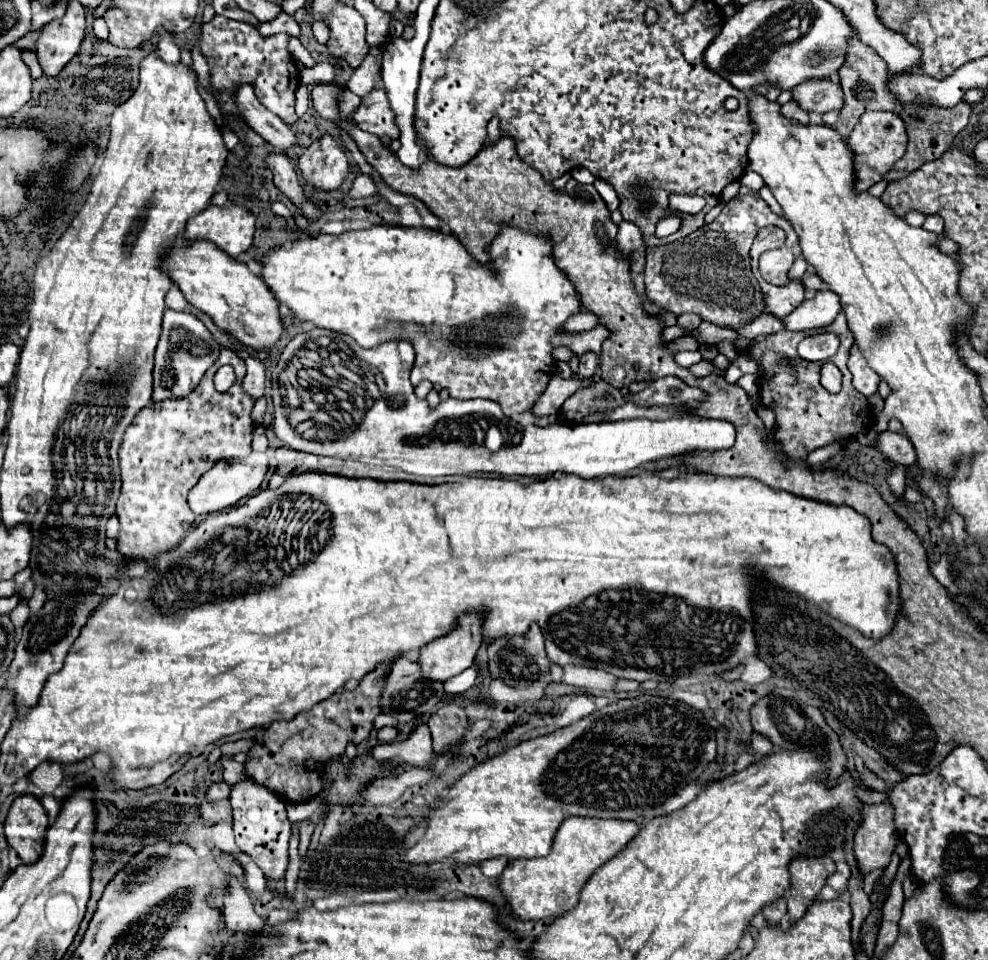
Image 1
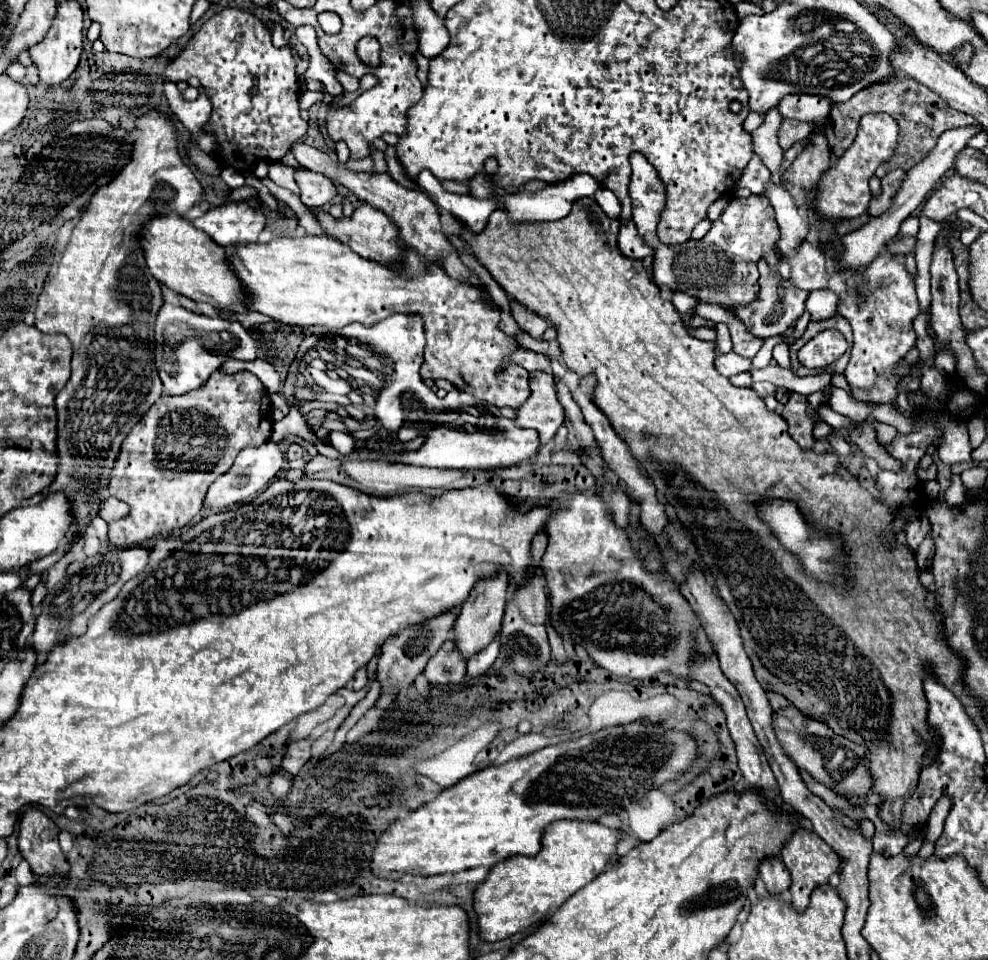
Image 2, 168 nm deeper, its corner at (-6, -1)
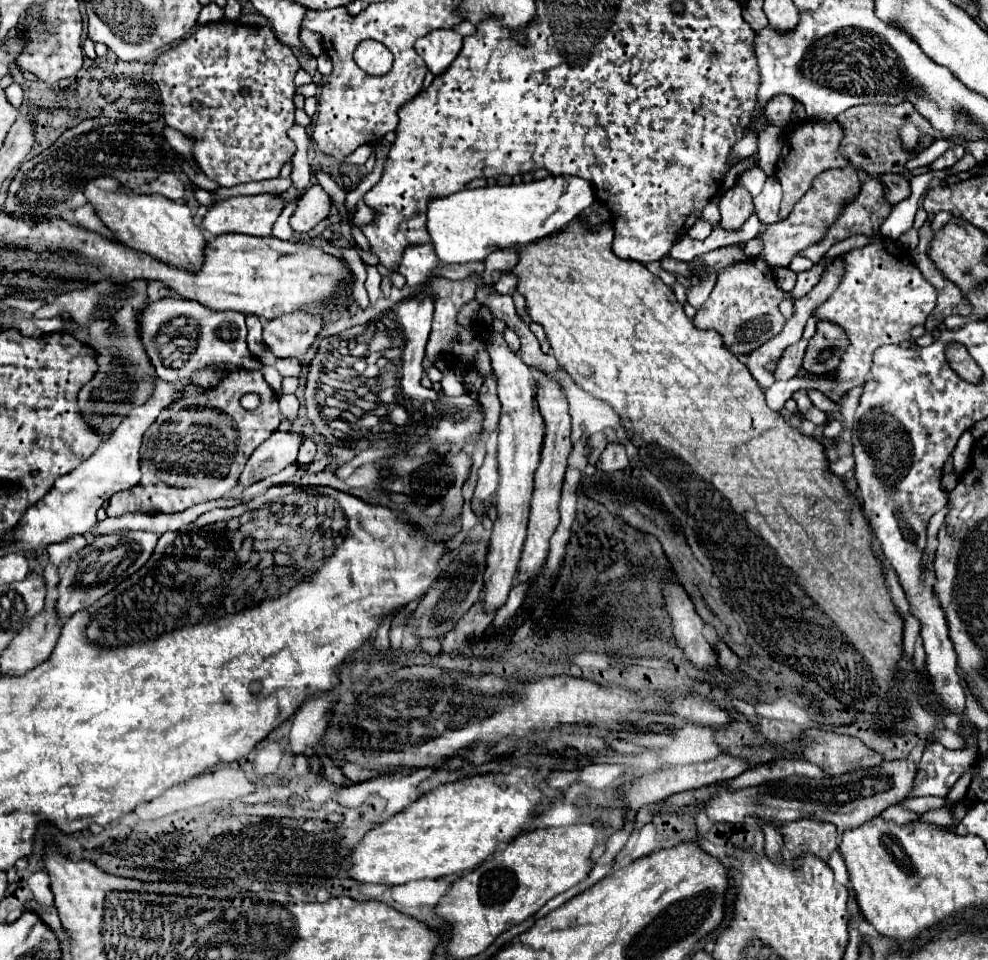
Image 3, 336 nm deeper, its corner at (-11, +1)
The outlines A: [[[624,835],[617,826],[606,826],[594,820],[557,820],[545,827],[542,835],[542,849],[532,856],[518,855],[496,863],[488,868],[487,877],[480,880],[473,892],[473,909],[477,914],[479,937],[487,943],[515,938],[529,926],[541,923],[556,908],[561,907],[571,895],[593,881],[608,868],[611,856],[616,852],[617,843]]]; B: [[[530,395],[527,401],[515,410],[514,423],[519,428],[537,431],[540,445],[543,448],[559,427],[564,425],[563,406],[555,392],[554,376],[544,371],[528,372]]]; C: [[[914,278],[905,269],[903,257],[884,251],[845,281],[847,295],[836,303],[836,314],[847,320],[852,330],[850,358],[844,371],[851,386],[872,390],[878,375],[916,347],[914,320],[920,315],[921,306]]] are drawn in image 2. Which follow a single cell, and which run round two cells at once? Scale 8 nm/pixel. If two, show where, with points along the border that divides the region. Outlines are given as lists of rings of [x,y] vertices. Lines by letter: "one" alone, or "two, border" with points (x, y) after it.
A: one
B: one
C: one

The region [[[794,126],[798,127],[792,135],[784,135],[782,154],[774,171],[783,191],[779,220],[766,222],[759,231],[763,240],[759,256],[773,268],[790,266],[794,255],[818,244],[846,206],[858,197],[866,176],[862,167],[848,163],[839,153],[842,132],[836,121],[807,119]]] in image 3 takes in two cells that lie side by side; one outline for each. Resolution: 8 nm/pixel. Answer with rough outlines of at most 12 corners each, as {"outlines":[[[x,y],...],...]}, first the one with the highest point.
{"outlines":[[[836,121],[796,123],[774,175],[786,220],[820,172],[843,168]],[[865,170],[820,172],[786,220],[760,229],[773,268],[824,238],[860,194]]]}

